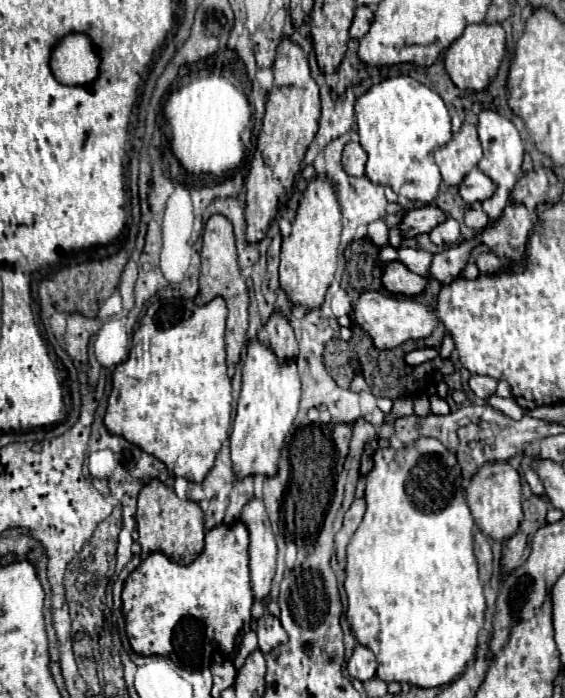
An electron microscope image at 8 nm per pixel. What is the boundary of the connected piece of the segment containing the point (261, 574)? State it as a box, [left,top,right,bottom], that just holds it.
[242,497,276,599]

